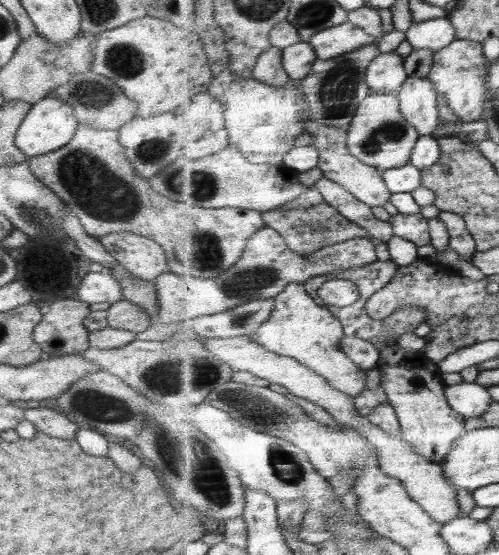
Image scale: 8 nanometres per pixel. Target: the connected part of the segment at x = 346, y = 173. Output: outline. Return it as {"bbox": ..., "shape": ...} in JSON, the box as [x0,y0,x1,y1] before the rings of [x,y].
{"bbox":[308,120,393,208],"shape":[[[313,120],[308,123],[308,133],[314,137],[313,145],[320,150],[319,168],[325,177],[341,183],[348,191],[360,198],[360,201],[364,201],[373,208],[391,202],[393,191],[383,178],[382,170],[376,166],[368,165],[367,162],[362,161],[351,152],[349,148],[350,127],[330,128]]]}

